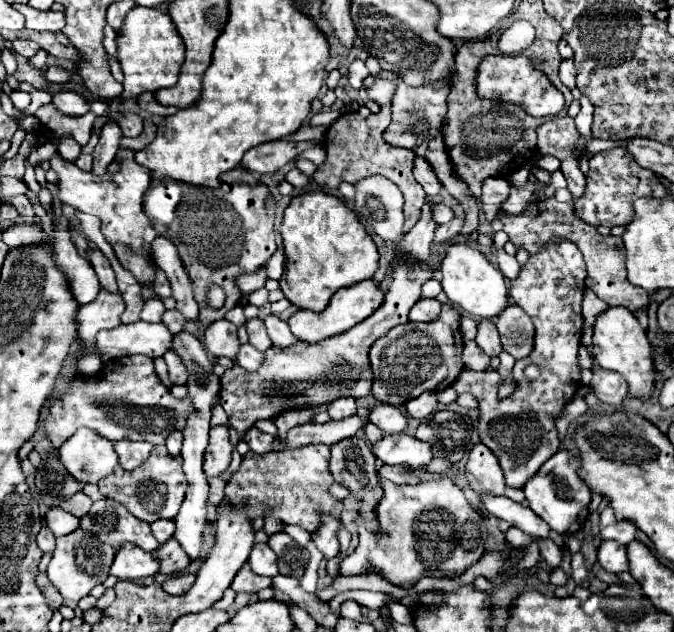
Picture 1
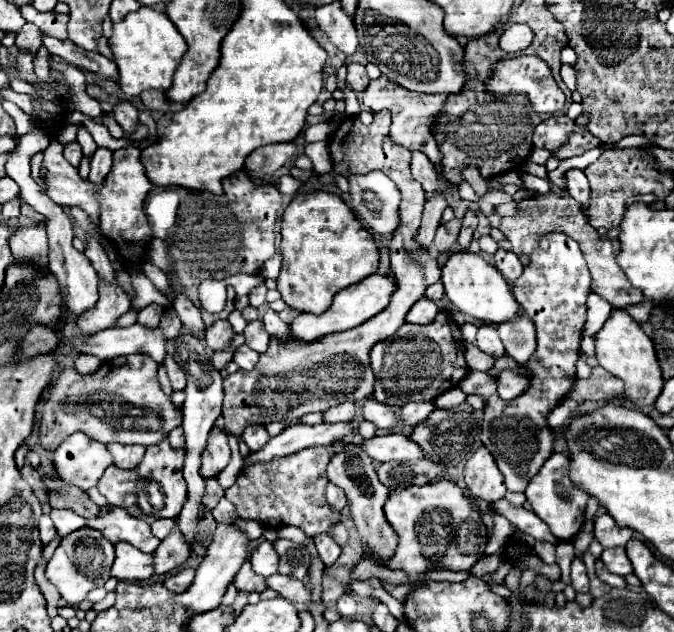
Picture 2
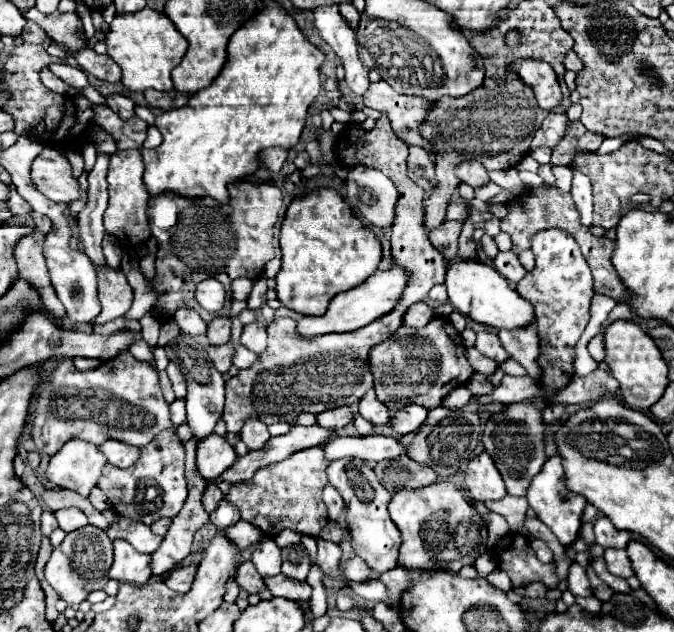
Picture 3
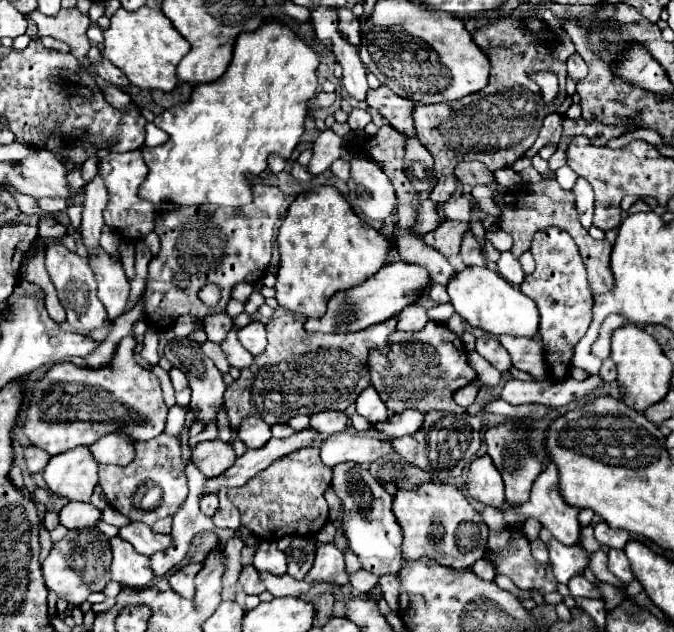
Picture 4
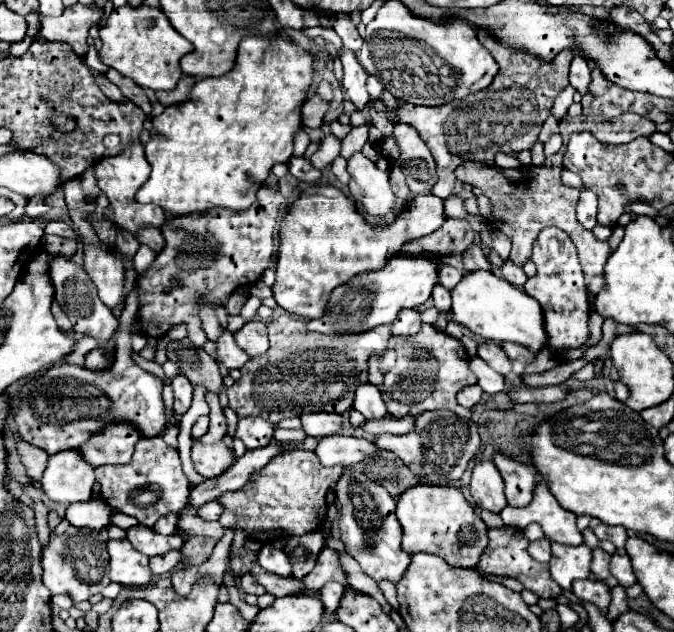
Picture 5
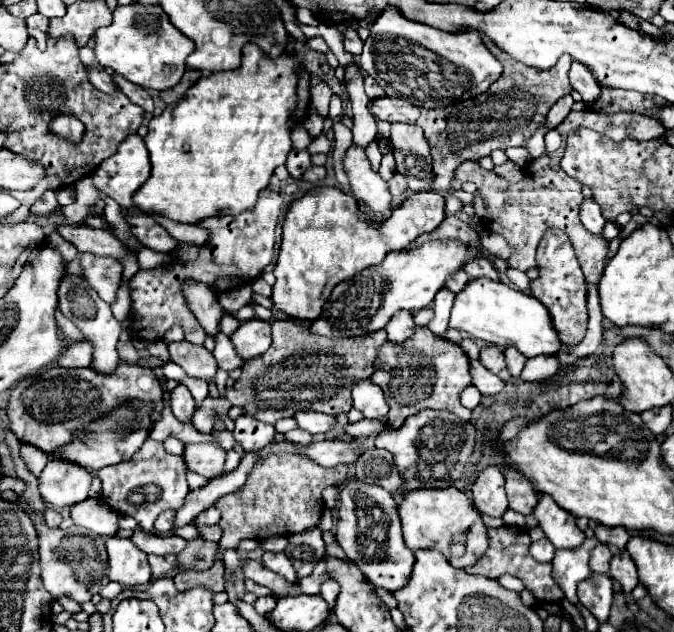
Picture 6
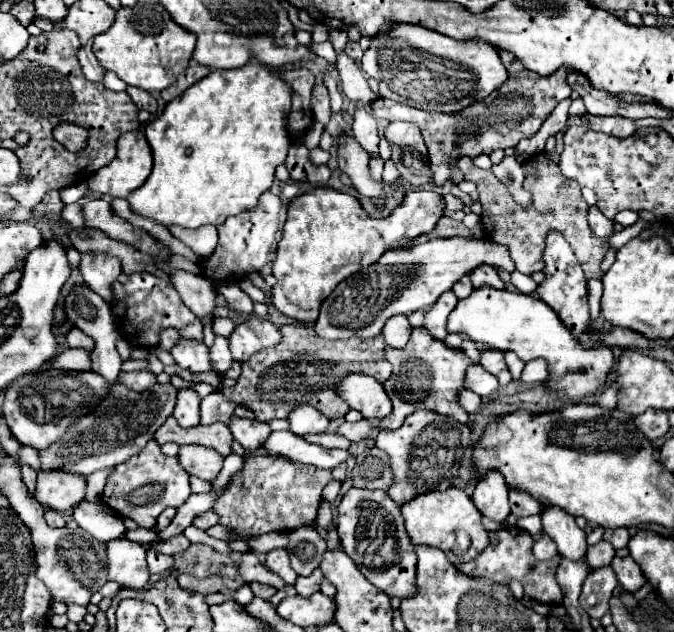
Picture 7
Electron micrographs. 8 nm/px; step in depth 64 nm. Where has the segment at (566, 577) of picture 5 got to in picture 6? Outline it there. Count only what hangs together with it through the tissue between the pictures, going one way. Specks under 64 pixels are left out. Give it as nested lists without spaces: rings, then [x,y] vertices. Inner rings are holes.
[[[596,536],[594,538],[586,538],[584,544],[576,550],[556,550],[556,556],[552,560],[554,570],[552,576],[556,580],[556,584],[564,590],[566,600],[570,604],[578,604],[578,596],[576,596],[576,586],[580,580],[586,580],[590,576],[590,550],[596,544]]]

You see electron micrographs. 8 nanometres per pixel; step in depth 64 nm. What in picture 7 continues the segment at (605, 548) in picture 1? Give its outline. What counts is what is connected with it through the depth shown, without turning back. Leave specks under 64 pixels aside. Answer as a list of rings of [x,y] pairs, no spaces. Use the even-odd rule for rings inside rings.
[[[626,556],[626,558],[614,558],[612,560],[612,568],[614,568],[614,572],[616,572],[616,578],[618,578],[618,582],[624,586],[624,590],[626,592],[636,592],[636,590],[640,590],[642,586],[644,586],[644,582],[646,582],[646,578],[644,578],[644,574],[642,574],[642,568],[630,558],[630,556]]]

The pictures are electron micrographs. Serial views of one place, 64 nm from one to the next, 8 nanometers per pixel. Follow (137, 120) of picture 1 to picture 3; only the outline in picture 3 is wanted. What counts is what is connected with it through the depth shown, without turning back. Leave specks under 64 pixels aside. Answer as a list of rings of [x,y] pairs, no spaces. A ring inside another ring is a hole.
[[[108,94],[108,96],[106,96],[106,104],[108,104],[122,120],[132,118],[134,106],[136,106],[136,104],[134,104],[128,96],[124,96],[124,94]]]

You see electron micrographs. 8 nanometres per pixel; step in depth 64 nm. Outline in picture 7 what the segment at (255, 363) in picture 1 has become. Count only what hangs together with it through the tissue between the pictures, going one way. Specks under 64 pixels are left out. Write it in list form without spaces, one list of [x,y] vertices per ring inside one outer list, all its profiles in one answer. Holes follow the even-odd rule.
[[[216,336],[214,344],[210,346],[210,356],[212,356],[212,368],[220,374],[226,372],[228,368],[232,368],[232,364],[234,364],[234,358],[228,348],[228,340],[222,336]]]

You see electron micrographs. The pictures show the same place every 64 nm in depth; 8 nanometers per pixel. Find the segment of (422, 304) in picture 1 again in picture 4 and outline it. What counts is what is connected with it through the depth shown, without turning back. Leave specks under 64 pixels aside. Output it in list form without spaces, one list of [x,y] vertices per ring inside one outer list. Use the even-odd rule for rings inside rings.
[[[412,304],[408,308],[404,308],[400,312],[400,316],[396,316],[398,324],[396,330],[404,330],[404,332],[416,332],[420,328],[424,328],[424,324],[428,322],[426,316],[426,308],[422,308],[420,304]]]

